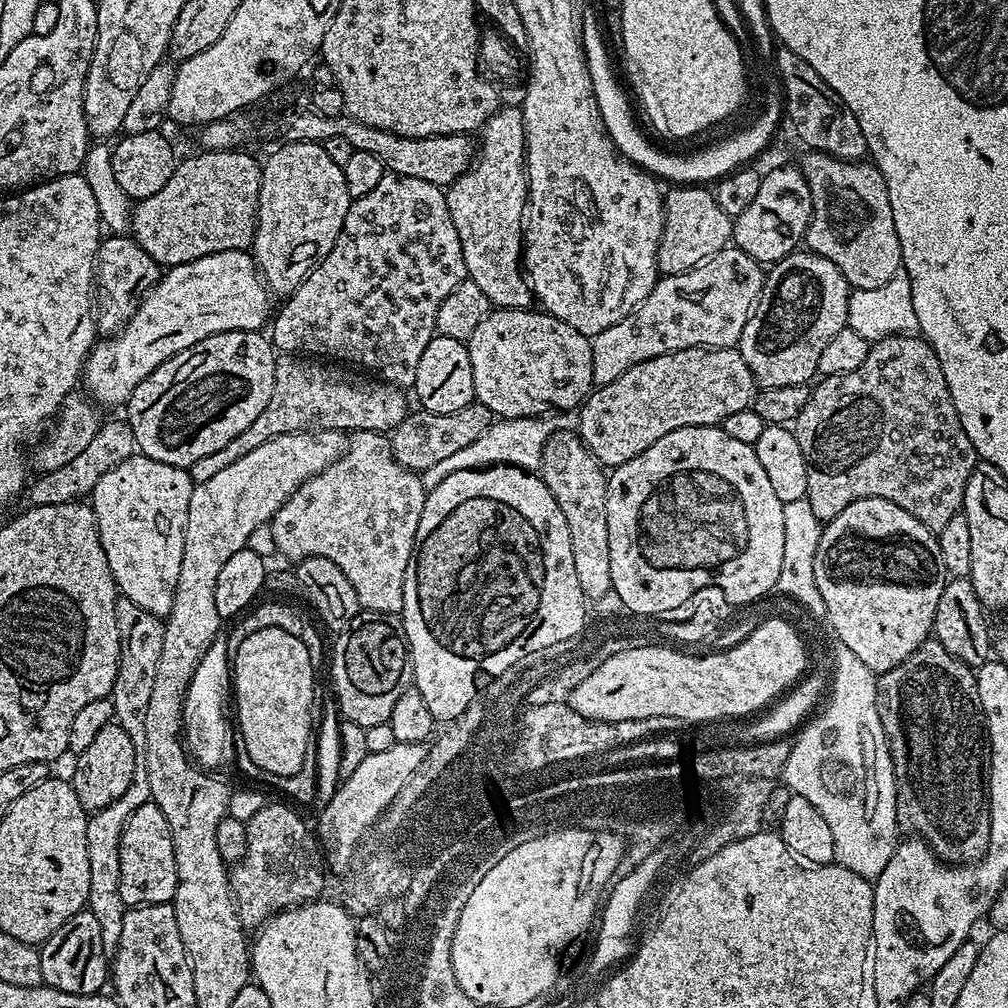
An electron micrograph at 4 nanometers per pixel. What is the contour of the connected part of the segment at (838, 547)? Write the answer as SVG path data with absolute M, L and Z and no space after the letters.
M886 498L850 502L850 506L827 521L823 529L818 554L814 554L814 582L818 582L818 594L822 594L828 611L827 623L832 623L835 639L850 646L854 655L866 662L872 672L889 672L910 658L910 654L933 635L934 610L938 610L938 598L942 598L942 590L950 579L942 562L942 550L938 550L937 533Z

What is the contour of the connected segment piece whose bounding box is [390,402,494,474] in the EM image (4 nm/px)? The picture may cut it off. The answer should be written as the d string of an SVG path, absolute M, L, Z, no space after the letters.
M475 402L450 414L412 410L409 411L407 418L390 433L392 453L396 461L408 471L423 474L427 468L442 462L449 454L470 446L470 442L474 442L478 434L485 432L493 422L492 411Z

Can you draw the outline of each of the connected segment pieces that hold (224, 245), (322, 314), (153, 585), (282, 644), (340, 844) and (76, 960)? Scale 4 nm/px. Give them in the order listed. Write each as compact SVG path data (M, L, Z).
M229 150L227 152L197 151L197 156L189 160L181 159L174 174L158 194L139 201L132 210L131 235L161 266L194 262L206 254L218 254L222 250L251 249L252 239L256 233L256 211L260 193L261 161L255 160L248 150Z
M385 172L382 182L378 182L378 186L374 186L374 190L370 190L370 194L353 200L350 210L346 214L346 222L342 222L342 230L338 234L330 254L326 254L326 258L322 258L320 263L291 289L292 297L281 306L277 316L275 313L270 324L272 347L280 354L311 354L316 358L337 356L340 359L337 361L359 366L361 369L375 374L386 384L395 384L397 388L405 390L411 389L416 382L418 361L422 358L422 353L425 352L428 343L432 341L432 337L437 335L438 306L442 306L442 298L446 298L446 294L450 294L450 290L454 290L454 286L461 284L467 275L466 258L462 258L462 242L458 242L458 230L454 230L454 218L450 218L450 206L445 189L430 186L430 182L422 182L422 178L406 178L402 174Z
M133 454L125 458L117 459L116 465L112 467L106 474L102 474L102 478L98 478L98 486L94 486L90 497L92 505L92 513L96 519L98 526L98 538L102 542L102 550L106 550L106 562L110 562L110 574L116 583L117 593L123 599L134 602L134 606L142 606L142 610L146 610L154 616L166 618L170 614L170 610L174 606L174 590L178 586L178 570L182 570L182 550L184 549L184 531L186 530L186 518L188 517L188 507L190 506L190 494L194 487L191 471L187 468L175 468L169 464L158 462L149 456L141 456Z
M267 628L250 634L234 654L234 711L242 752L252 759L256 768L269 772L272 778L288 775L300 769L305 761L306 744L314 733L312 699L316 696L316 676L310 662L310 650L298 637L286 630Z
M395 744L390 746L390 750L370 752L358 765L358 770L354 770L350 778L342 781L329 804L318 812L320 817L318 840L326 853L329 865L332 863L336 868L347 869L353 863L361 847L361 841L397 797L402 786L409 781L418 764L426 758L427 752L428 749L424 744Z
M90 911L74 914L50 938L39 945L41 958L40 979L54 990L66 990L66 994L97 995L103 984L110 980L110 958L106 950L102 950L102 930L98 926L98 918Z

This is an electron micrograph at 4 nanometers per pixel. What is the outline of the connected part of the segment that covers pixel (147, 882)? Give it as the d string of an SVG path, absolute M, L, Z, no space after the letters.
M149 802L146 806L138 806L138 810L134 810L134 814L130 814L130 818L126 822L126 830L122 830L118 859L122 861L120 893L125 906L141 908L143 904L172 903L178 886L178 870L174 862L174 842L170 838L170 826L166 822L166 814L162 814L162 810L158 810L156 804Z

